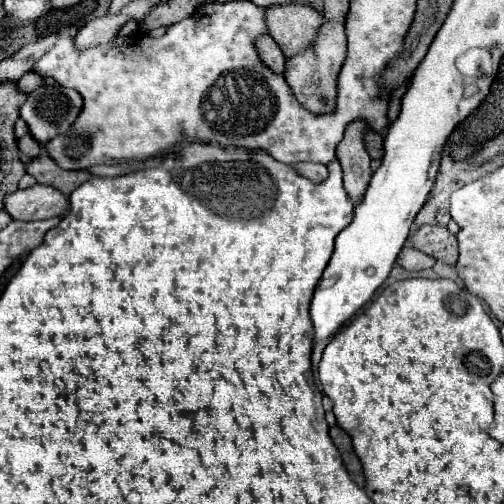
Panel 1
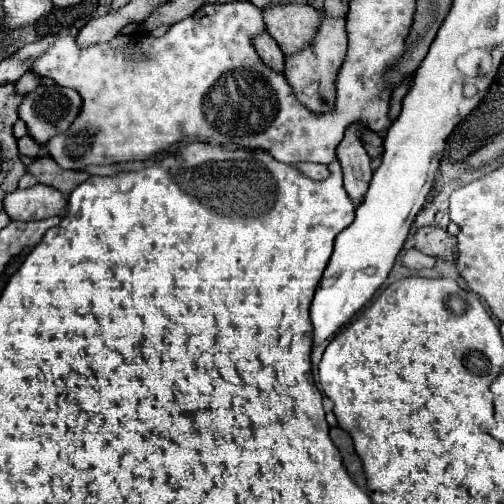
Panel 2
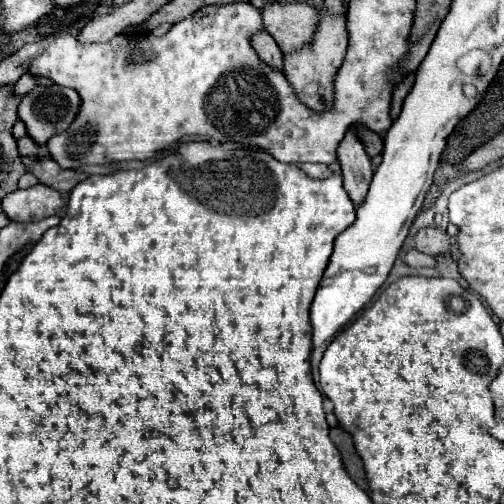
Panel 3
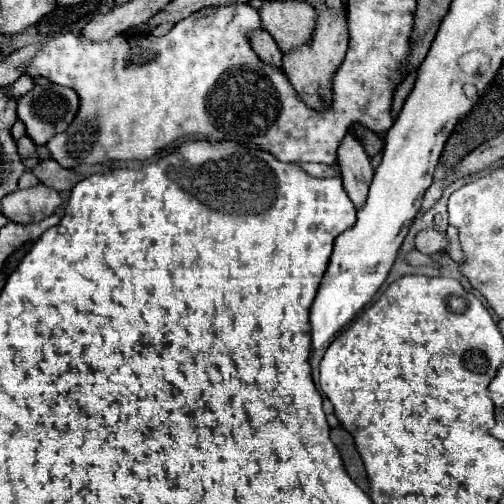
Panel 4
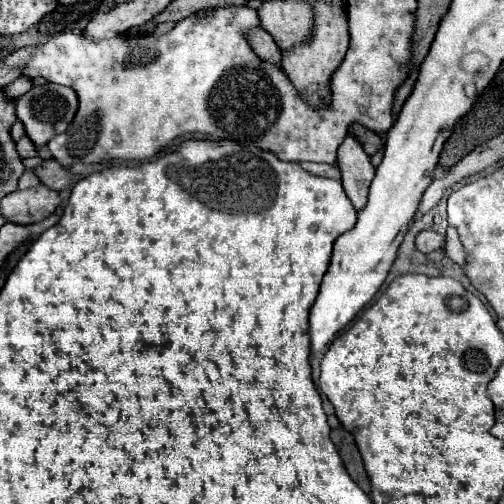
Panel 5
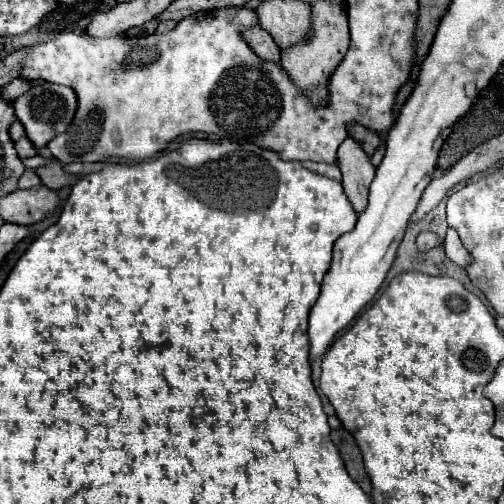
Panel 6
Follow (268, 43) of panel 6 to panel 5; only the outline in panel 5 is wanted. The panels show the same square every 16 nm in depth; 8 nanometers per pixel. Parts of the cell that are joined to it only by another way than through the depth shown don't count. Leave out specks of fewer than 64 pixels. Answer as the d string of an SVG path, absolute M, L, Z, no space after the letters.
M256 28L256 30L248 32L246 38L248 38L248 44L252 46L252 50L254 50L264 62L270 62L270 64L280 66L280 56L282 56L282 52L280 52L280 48L276 46L274 38L272 38L266 30Z

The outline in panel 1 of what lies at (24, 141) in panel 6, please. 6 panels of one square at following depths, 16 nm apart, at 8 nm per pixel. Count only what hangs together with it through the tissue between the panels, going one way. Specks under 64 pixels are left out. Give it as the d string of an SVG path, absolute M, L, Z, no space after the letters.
M26 134L26 136L22 136L22 138L18 140L18 148L20 148L20 152L22 152L22 154L26 154L28 158L34 158L34 156L38 156L38 154L40 154L42 144L40 144L40 142L36 142L30 134Z

